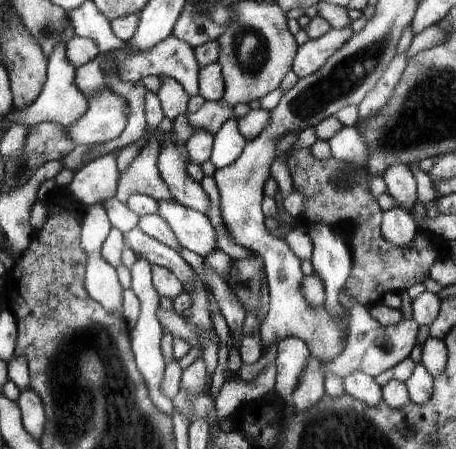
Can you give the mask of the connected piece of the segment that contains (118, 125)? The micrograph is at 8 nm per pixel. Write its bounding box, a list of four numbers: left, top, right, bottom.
[67,93,131,145]

